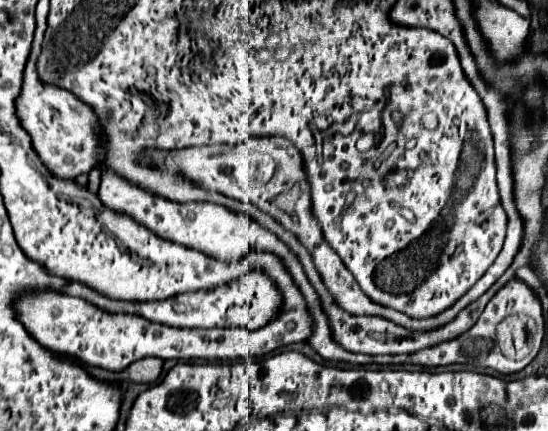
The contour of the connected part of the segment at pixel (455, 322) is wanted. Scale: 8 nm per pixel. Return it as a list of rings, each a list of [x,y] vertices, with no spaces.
[[[268,215],[268,229],[274,231],[274,233],[298,255],[298,259],[302,261],[304,271],[306,271],[310,283],[312,283],[314,289],[318,291],[318,295],[320,295],[320,299],[322,299],[322,305],[324,305],[324,309],[326,309],[326,313],[328,313],[328,317],[330,317],[330,325],[332,325],[332,331],[334,331],[334,339],[336,339],[346,351],[352,351],[352,353],[366,353],[366,355],[412,353],[412,351],[420,351],[422,347],[432,347],[434,343],[442,343],[442,339],[454,339],[454,337],[458,337],[462,331],[470,329],[470,327],[476,323],[476,319],[480,317],[480,313],[484,311],[484,307],[486,307],[486,303],[492,299],[492,295],[494,295],[498,289],[504,287],[504,283],[498,283],[498,281],[496,281],[480,299],[476,299],[474,303],[470,303],[468,307],[464,307],[464,309],[462,309],[450,323],[446,323],[444,327],[438,327],[438,329],[432,329],[432,331],[426,331],[426,333],[410,331],[410,329],[404,329],[404,327],[400,327],[400,325],[396,325],[396,323],[392,323],[392,321],[388,321],[388,319],[384,319],[384,317],[376,317],[376,315],[352,315],[352,313],[340,309],[340,307],[336,305],[332,293],[330,293],[330,291],[326,289],[326,285],[322,283],[322,277],[320,277],[320,273],[318,273],[318,269],[316,269],[316,265],[314,265],[314,261],[312,261],[310,251],[308,251],[302,243],[298,243],[296,235],[294,235],[292,231],[284,229],[284,227],[282,227],[278,221],[274,221],[270,215]]]

